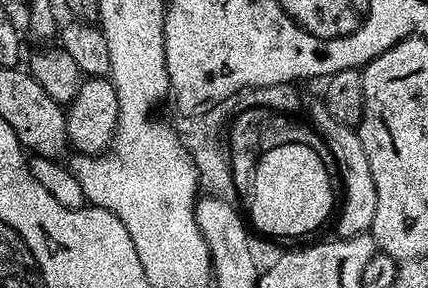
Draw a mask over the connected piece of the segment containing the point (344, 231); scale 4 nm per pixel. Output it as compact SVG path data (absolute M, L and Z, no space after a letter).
M317 100L317 103L310 108L309 114L313 117L312 125L327 144L337 165L337 170L341 174L339 190L340 193L345 193L345 199L342 202L340 199L339 209L335 214L335 222L337 218L336 237L354 238L360 234L370 233L375 220L375 204L378 202L379 196L375 196L375 180L371 176L371 168L367 164L367 152L363 152L360 133L354 127L335 120L335 116L331 116L324 101Z

